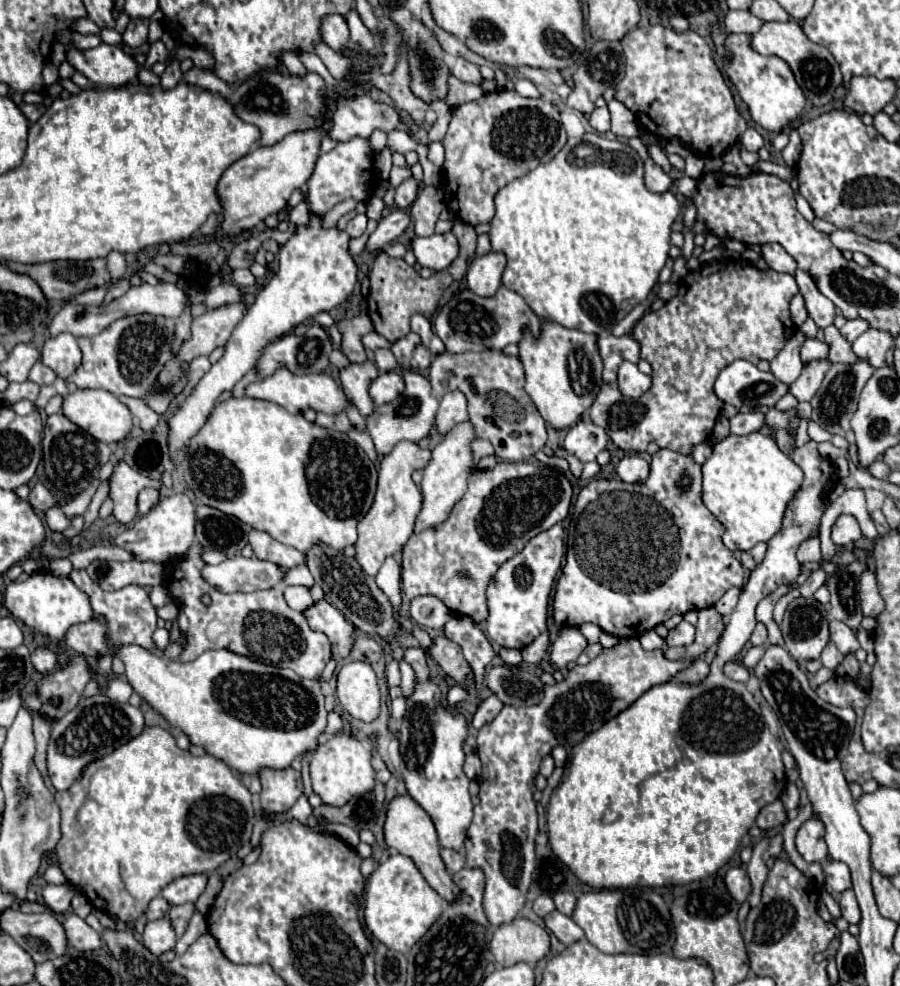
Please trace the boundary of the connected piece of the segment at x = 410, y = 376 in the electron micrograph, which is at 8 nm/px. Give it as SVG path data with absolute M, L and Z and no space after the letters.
M408 372L404 374L404 394L384 406L378 406L366 420L368 420L368 432L374 440L376 452L378 454L388 454L394 444L402 442L402 440L410 440L410 442L420 442L424 436L428 436L430 428L434 426L434 418L436 418L436 410L440 400L432 394L432 386L428 382L426 376L418 374L418 372Z

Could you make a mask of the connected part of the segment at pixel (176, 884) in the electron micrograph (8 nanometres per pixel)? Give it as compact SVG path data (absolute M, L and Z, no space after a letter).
M192 874L192 876L182 876L170 882L160 896L168 904L186 904L186 902L196 902L202 890L206 888L206 874Z

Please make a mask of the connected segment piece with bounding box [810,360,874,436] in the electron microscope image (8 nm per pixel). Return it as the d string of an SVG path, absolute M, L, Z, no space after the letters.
M860 360L858 364L832 364L822 380L820 390L816 392L816 396L810 402L812 404L812 420L820 428L828 430L830 434L846 436L850 432L850 418L856 412L860 392L864 388L866 380L872 376L872 372L874 372L874 368L864 360Z

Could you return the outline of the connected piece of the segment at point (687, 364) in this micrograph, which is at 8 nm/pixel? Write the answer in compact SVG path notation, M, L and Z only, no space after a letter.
M738 260L720 264L704 264L704 268L688 272L680 282L678 294L658 312L646 312L634 326L632 336L640 344L640 356L653 369L652 388L640 398L640 404L618 402L618 390L614 390L614 386L602 386L596 396L590 408L590 418L594 424L602 426L612 442L624 452L644 452L648 442L656 442L660 448L692 454L696 442L710 440L712 428L720 416L722 402L714 394L714 382L720 370L738 358L750 360L752 364L772 360L796 332L788 310L790 298L798 292L794 276L774 270L758 270L754 264Z

